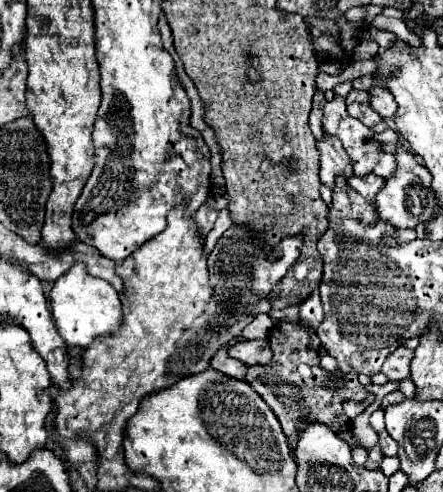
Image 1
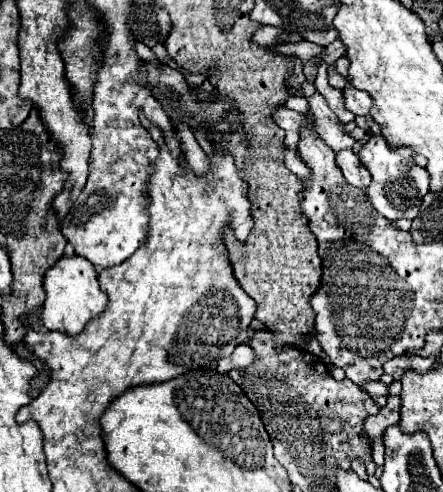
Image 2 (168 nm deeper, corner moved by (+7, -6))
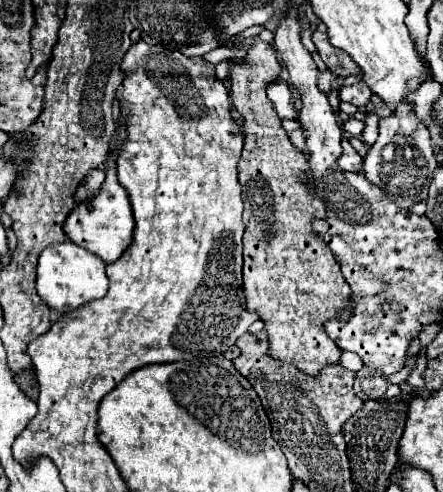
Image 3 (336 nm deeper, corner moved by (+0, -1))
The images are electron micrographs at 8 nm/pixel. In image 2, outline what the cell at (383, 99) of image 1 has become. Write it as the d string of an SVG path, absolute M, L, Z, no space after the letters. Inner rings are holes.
M346 88L344 98L346 98L346 108L350 112L354 112L356 116L370 116L372 96L368 96L368 92L360 92L356 88Z

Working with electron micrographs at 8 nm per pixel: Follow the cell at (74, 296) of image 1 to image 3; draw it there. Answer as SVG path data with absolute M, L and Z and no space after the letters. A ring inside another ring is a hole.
M69 239L45 248L39 256L36 267L36 291L59 315L71 313L77 307L103 297L107 293L107 283L109 281L105 275L105 263L85 247L71 243Z

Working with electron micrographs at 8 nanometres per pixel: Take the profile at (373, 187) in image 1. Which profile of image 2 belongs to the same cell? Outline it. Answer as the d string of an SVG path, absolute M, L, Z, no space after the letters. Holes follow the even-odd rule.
M342 150L336 156L336 164L340 166L340 170L342 170L348 184L352 184L356 188L362 188L362 190L368 190L370 172L360 164L358 156L352 150Z

